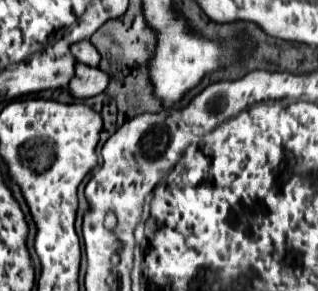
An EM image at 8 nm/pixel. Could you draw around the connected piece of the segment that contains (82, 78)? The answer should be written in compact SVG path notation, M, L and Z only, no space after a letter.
M77 63L75 75L69 81L69 91L73 97L87 99L87 97L95 97L95 95L103 93L107 83L109 83L109 77L101 69Z

